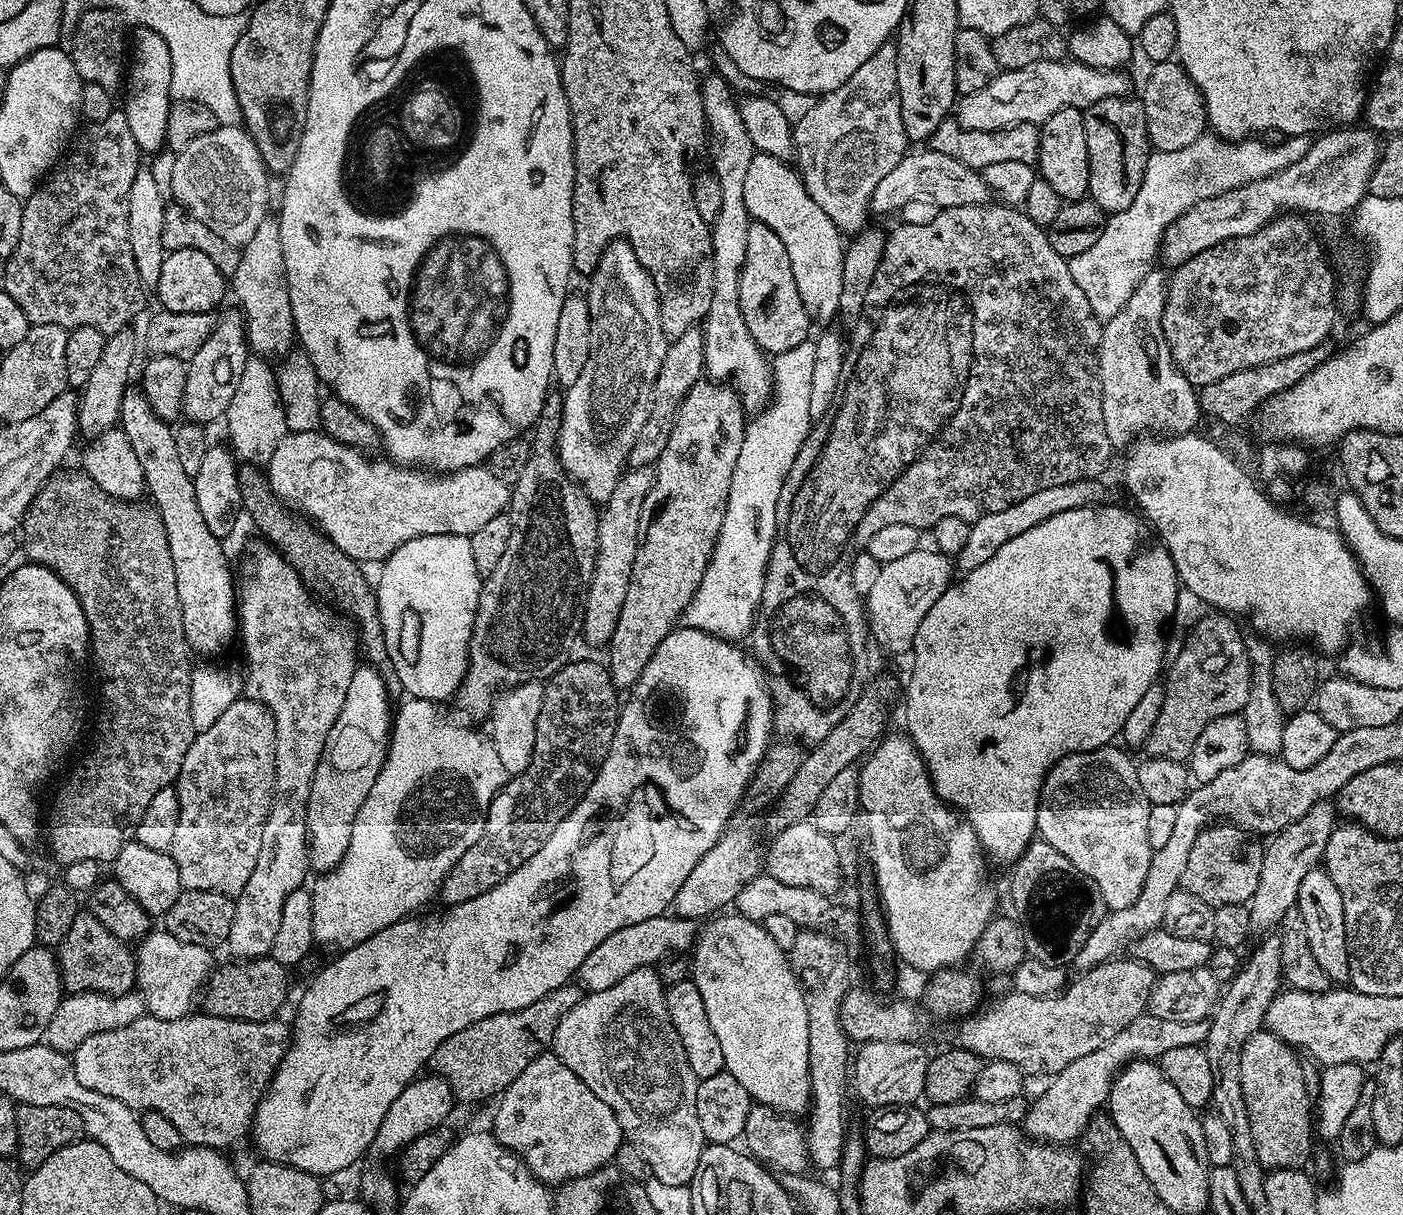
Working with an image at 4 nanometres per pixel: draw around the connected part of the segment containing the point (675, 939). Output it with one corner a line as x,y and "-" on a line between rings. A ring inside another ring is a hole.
675,914
646,918
646,922
634,922
634,926
626,926
610,934
606,942
601,942
599,946
594,946
594,950
590,950
578,973
579,983
588,992
610,990
610,986
614,986
614,982
622,982
626,974
634,974
634,970
639,968
651,968
663,956
687,953
697,939
697,921
683,920

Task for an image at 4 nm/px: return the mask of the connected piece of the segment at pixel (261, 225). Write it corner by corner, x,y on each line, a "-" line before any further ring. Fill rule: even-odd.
269,214
262,222
258,222
258,230
240,248
240,261
236,275
231,277
230,288
236,291
236,300
239,311
244,313
244,325
248,335
248,347
257,357
283,358
293,351
296,340
296,327
294,326
294,314
290,306
290,290
286,278
286,262
282,258
282,230
280,221
275,215

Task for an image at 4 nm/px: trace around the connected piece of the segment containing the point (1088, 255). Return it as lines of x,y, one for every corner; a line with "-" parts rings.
1205,134
1190,146
1182,146
1182,150
1151,153
1152,157
1144,164
1144,177
1136,184
1134,202
1126,210
1108,216
1102,238
1090,250
1082,250
1082,254
1068,260
1074,282
1078,282
1082,294
1086,294
1086,302
1090,302
1090,310
1094,310
1101,322
1114,318
1130,302
1130,294
1134,294
1138,282
1153,271
1152,263
1158,260
1164,232
1178,217
1206,198
1289,168
1310,150
1313,137
1290,136
1281,139
1277,148
1260,140
1263,139
1230,142
1220,149
1221,141
1215,135

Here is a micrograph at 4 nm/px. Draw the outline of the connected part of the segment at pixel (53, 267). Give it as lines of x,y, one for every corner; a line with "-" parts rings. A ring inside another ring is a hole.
114,110
106,118
102,118
102,122
97,124
89,123
88,129
84,132
84,137
80,141
75,141
74,147
63,157
62,163
41,183
40,187
32,193
31,196
24,200
24,213
22,214
22,238
18,238
18,250
14,250
12,256
7,257
6,263
8,264
4,268
4,284
2,284
3,291
10,294
10,298
14,298
14,302
18,302
18,306
22,306
23,312
26,314
26,318
31,324
53,324
54,326
62,326
66,329
74,329
78,326
94,326
94,330
103,332
105,337
113,336
116,332
125,331
129,327
128,324
140,311
144,308
144,295
146,295
146,289
142,281
138,278
138,266
134,266
134,250
130,250
130,222
128,221
128,199
130,198
130,185
134,182
134,174
142,167
142,153
140,147
134,142
134,134
130,134
130,122
126,122
126,114
122,110

